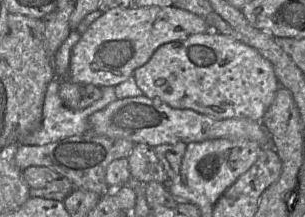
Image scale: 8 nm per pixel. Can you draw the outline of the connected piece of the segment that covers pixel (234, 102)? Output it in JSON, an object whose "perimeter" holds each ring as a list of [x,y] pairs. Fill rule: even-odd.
{"perimeter":[[[213,30],[160,46],[146,64],[134,71],[133,77],[146,97],[159,99],[174,109],[190,109],[213,119],[261,121],[280,87],[267,59],[255,49]]]}

